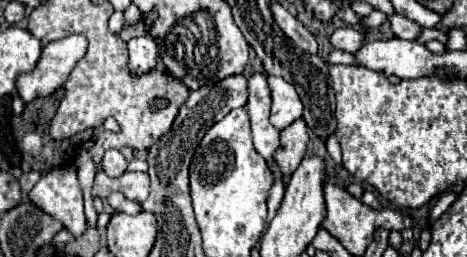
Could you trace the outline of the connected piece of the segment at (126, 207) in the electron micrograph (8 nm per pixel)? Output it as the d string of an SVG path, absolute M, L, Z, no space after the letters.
M120 191L112 193L110 199L108 199L108 203L112 205L114 211L122 211L122 213L128 213L128 215L136 215L136 213L140 213L140 205L138 205L138 203L132 203L130 199L126 199Z

